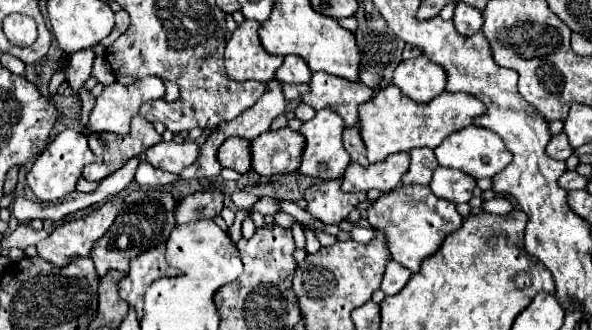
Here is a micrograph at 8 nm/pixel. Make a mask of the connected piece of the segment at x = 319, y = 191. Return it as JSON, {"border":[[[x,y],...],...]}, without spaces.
{"border":[[[342,180],[332,182],[320,182],[306,190],[306,212],[312,214],[314,220],[322,224],[340,224],[344,218],[348,218],[350,210],[356,208],[362,200],[366,200],[364,192],[344,194],[340,190]]]}

